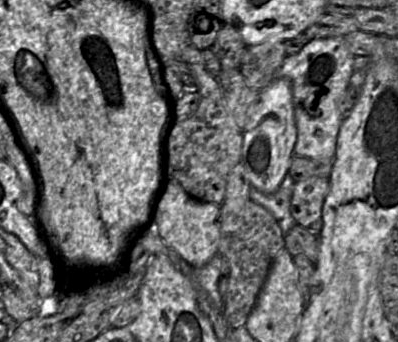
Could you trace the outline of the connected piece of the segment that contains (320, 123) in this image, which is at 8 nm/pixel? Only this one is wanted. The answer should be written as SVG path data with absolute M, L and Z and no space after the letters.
M343 37L312 39L300 52L286 55L281 67L276 72L276 78L288 78L292 83L297 126L294 154L312 159L334 158L338 135L344 120L340 113L340 99L350 84L355 57Z

